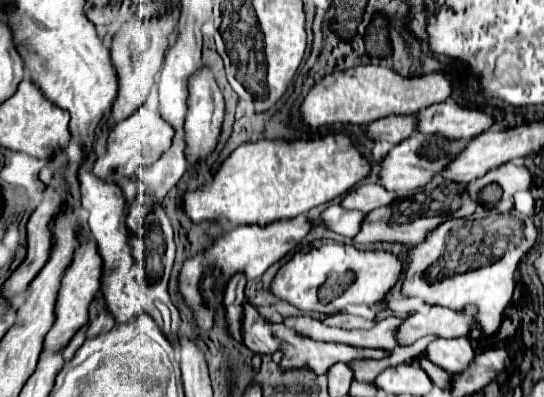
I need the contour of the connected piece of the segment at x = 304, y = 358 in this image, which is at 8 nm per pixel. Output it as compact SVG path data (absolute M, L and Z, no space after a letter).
M244 305L242 331L244 331L244 345L250 351L254 351L254 353L276 353L276 351L282 351L282 361L280 361L280 369L282 371L306 367L306 369L314 371L316 375L324 375L328 371L328 367L332 367L332 363L338 363L338 361L348 363L348 361L358 359L358 357L380 359L380 357L388 355L388 351L382 351L382 349L358 349L358 347L350 347L350 345L342 345L342 343L318 343L318 341L312 341L308 337L300 337L292 329L288 329L286 325L266 323L262 319L262 315L252 305Z

